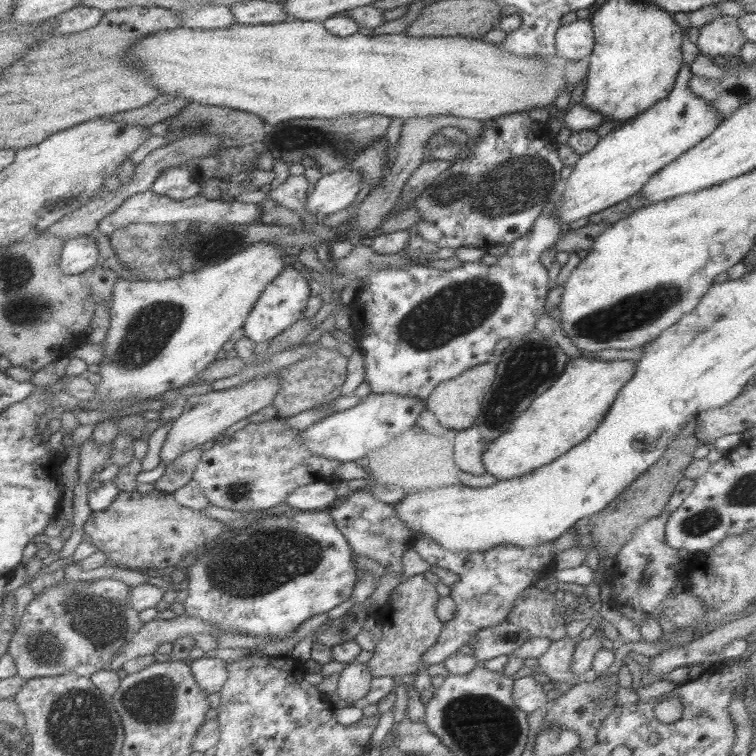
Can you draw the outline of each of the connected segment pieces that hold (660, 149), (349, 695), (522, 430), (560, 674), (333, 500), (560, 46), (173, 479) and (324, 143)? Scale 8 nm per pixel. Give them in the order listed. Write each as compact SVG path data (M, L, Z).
M682 64L677 73L674 86L667 96L658 100L655 104L651 104L647 110L643 110L637 116L626 120L619 128L601 137L595 143L593 149L580 155L579 160L575 161L572 166L571 174L563 182L554 204L552 204L552 216L558 221L559 225L571 223L579 218L589 217L591 214L610 208L618 204L619 201L637 194L639 189L647 184L651 175L674 161L688 148L693 147L700 140L709 136L709 133L715 129L715 126L721 120L719 120L719 114L711 104L701 100L699 96L695 96L687 88L690 75L689 66Z
M351 662L339 674L337 693L346 702L355 703L372 692L373 677L368 663Z
M568 358L563 372L545 392L526 403L523 412L511 422L487 450L483 465L496 480L521 476L535 468L553 462L595 430L611 407L617 392L635 373L633 362L627 360L598 360L597 358Z
M565 636L559 640L549 643L549 647L544 653L539 655L537 664L539 670L550 678L552 683L563 682L573 686L584 681L583 674L573 674L571 667L571 657L575 650L575 643L579 641L580 636L569 638Z
M317 481L290 492L284 504L299 511L330 510L341 504L343 498L337 496L335 488L329 482Z
M588 19L558 25L554 34L556 54L565 60L587 60L593 45L593 30Z
M199 446L182 454L166 467L165 474L153 483L154 488L161 489L166 493L174 493L179 488L187 486L194 479L197 465L201 461L203 453L204 450Z
M353 114L334 119L298 118L268 127L265 145L273 158L287 164L301 162L305 156L321 166L322 174L331 174L352 164L353 159L367 150L367 144L387 134L393 117L382 114Z

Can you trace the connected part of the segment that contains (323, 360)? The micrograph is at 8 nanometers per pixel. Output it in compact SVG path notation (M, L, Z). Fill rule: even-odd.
M316 348L314 357L307 360L299 360L295 365L281 370L282 390L275 397L272 406L278 411L277 416L293 416L313 407L320 406L321 403L331 402L341 396L341 388L347 380L347 364L349 358L343 356L339 350L329 350L329 348Z

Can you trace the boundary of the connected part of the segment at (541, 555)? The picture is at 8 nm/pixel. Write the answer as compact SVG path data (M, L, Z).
M431 538L417 539L413 548L433 566L446 568L457 574L459 580L450 586L450 595L455 599L455 618L445 623L440 641L431 647L423 657L423 665L441 664L455 654L459 646L463 646L478 634L479 630L494 627L506 622L507 615L514 610L522 590L532 585L535 574L548 572L554 557L550 550L553 540L519 548L513 544L501 544L487 548L483 552L467 552L443 548L443 544Z

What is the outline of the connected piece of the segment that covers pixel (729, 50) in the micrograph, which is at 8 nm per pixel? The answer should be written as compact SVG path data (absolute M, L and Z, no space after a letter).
M729 15L715 17L698 30L696 47L709 60L713 56L739 57L740 48L747 41L737 28L737 18Z

